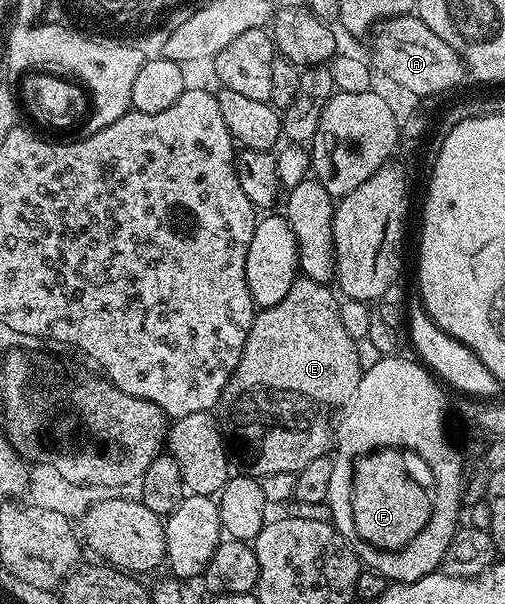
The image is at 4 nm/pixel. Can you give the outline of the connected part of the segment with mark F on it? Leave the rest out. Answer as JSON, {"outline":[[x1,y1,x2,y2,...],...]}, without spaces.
{"outline":[[376,449,358,458,350,488,352,523,356,523,358,537,388,553,397,553,412,543,430,518,433,483,425,459,407,450]]}

